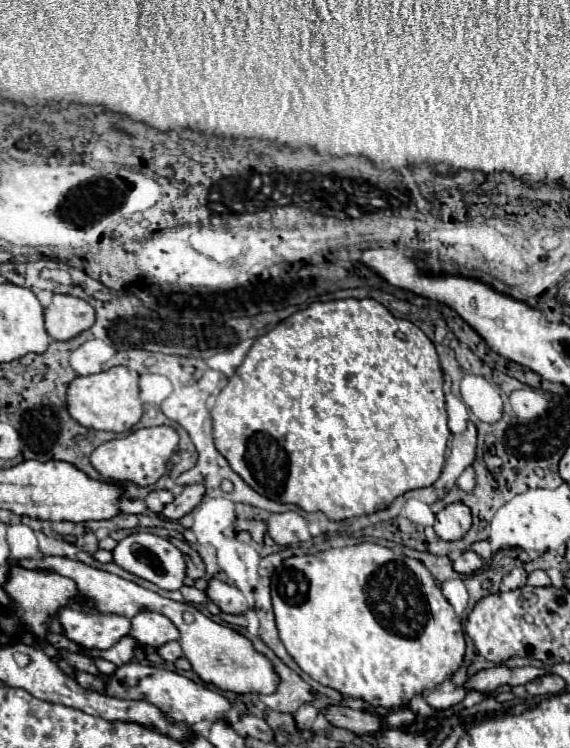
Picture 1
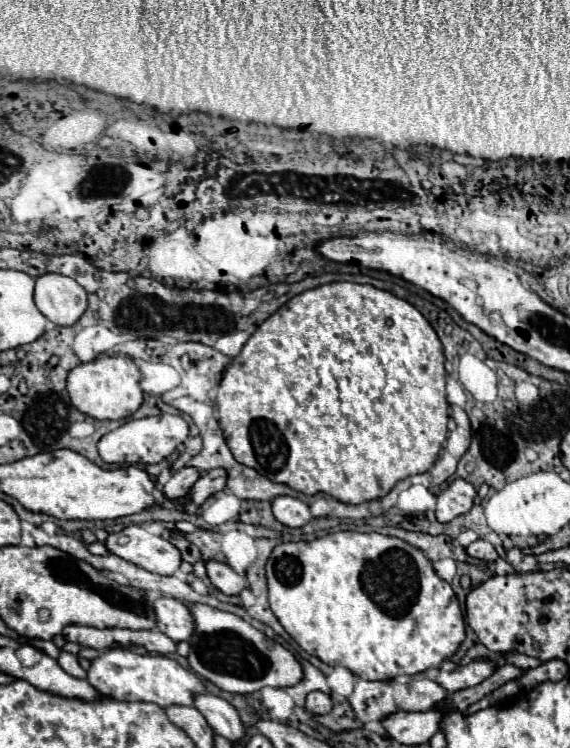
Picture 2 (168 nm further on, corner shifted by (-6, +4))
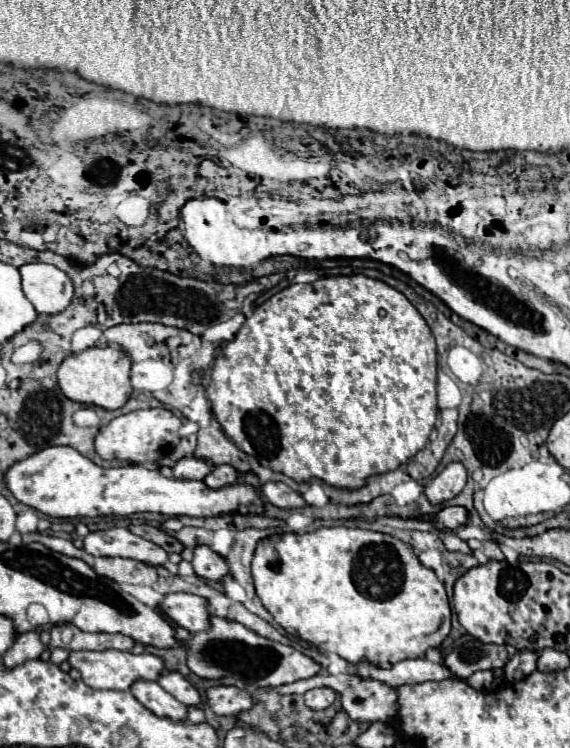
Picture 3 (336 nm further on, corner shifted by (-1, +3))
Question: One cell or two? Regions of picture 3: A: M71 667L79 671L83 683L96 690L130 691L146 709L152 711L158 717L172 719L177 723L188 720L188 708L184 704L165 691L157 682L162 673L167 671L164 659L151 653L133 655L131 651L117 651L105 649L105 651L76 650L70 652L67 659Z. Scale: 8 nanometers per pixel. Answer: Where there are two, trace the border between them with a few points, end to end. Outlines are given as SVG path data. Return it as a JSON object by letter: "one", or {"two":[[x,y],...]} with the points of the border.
{"A":{"two":[[156,681],[137,681],[129,690]]}}

